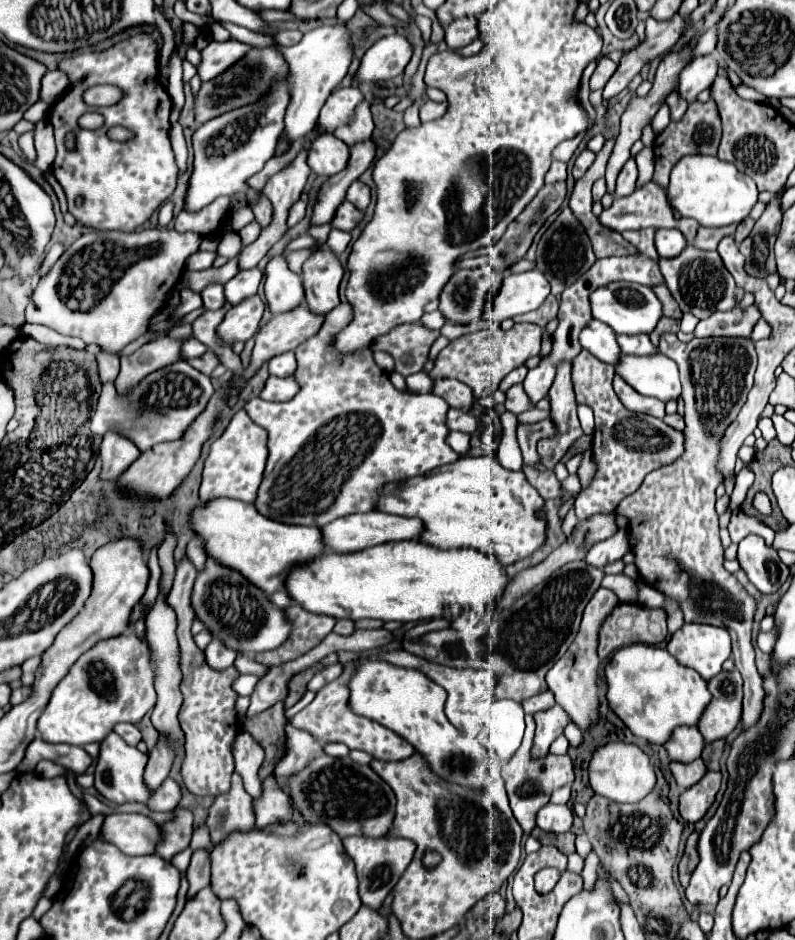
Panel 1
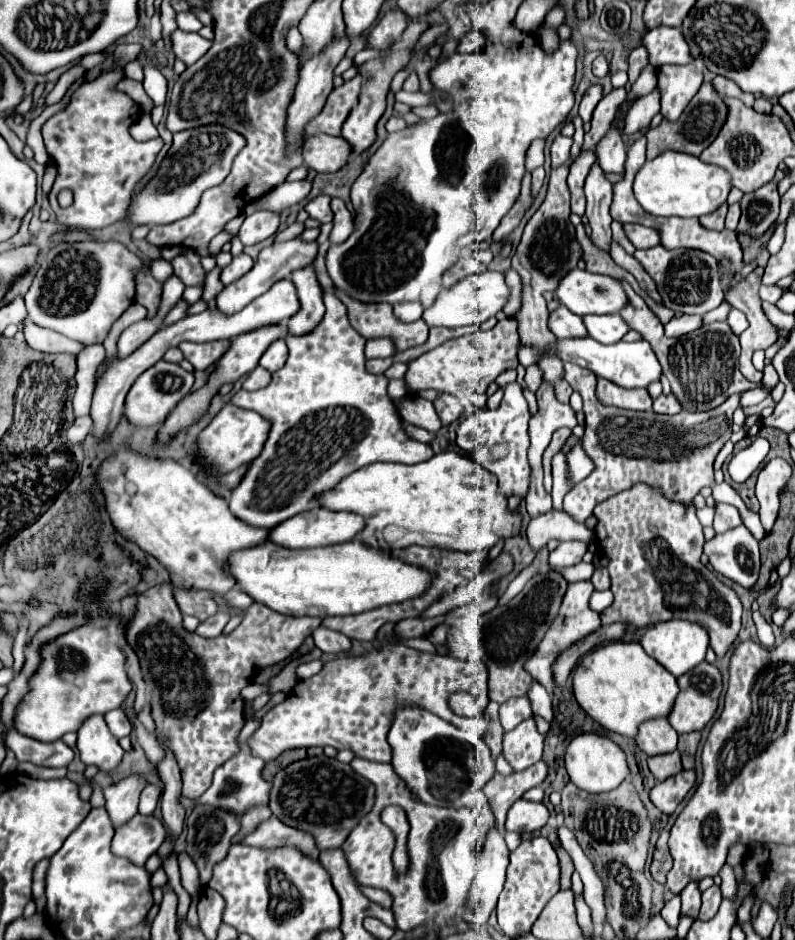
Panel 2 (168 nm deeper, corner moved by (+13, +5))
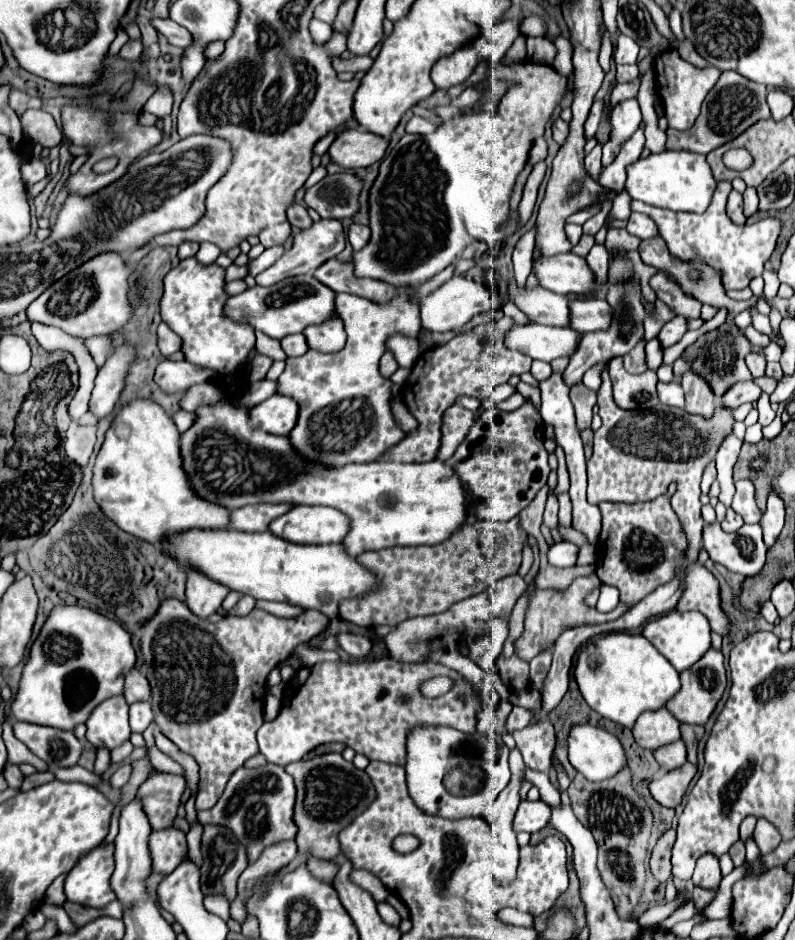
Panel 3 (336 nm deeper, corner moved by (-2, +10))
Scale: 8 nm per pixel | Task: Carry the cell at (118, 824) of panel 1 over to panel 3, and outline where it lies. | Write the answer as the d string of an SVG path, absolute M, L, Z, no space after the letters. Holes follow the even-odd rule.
M162 828L160 832L150 832L148 848L152 856L152 868L162 874L170 874L186 856L186 834L178 828Z

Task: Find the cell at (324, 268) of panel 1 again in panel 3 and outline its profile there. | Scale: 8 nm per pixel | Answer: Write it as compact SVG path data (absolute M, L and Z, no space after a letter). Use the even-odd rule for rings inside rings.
M332 312L324 324L310 324L302 334L308 340L308 346L320 352L336 352L346 344L344 322L340 320L338 312Z

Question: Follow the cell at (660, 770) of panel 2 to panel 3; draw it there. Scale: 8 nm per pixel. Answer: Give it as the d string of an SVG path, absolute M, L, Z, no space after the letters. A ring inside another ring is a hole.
M682 740L674 742L674 744L668 744L668 746L662 746L654 752L662 772L668 772L668 770L676 770L680 768L684 762L686 762L686 746Z

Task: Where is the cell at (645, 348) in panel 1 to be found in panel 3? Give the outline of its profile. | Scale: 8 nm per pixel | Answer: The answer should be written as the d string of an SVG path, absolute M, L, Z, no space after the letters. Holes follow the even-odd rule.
M586 298L586 300L572 300L572 322L570 328L578 332L598 332L608 328L612 322L612 308L604 298Z

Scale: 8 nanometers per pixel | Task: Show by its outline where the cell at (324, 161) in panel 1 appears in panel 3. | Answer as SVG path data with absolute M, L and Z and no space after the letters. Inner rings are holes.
M358 128L342 130L328 148L330 160L342 168L366 168L382 160L388 140Z

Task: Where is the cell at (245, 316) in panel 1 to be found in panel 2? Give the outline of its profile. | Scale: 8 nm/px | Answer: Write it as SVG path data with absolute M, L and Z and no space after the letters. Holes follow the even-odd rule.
M295 237L291 241L283 241L283 243L273 243L273 245L265 247L259 253L259 257L257 257L257 261L255 261L255 265L253 265L253 269L249 273L245 273L241 279L237 279L235 283L231 283L229 287L223 287L223 291L217 295L217 307L221 311L225 311L225 313L237 313L237 311L241 311L255 297L263 295L275 281L287 279L287 277L291 277L293 271L311 265L315 261L315 257L317 257L317 249L319 249L317 241L309 243L309 241L303 241L299 237Z

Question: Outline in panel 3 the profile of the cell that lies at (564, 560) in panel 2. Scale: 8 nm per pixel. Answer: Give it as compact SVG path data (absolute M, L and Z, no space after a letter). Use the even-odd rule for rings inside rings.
M558 542L558 544L550 546L550 550L548 550L548 562L552 566L558 566L558 568L576 566L578 550L580 548L576 544L572 544L572 542Z

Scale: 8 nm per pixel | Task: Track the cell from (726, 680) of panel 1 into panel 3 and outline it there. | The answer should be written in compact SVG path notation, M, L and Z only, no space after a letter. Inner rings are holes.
M710 648L710 652L706 652L692 668L688 668L688 670L684 670L680 674L680 680L682 680L682 688L666 704L666 708L680 722L686 722L686 724L706 724L708 718L712 716L712 712L716 710L724 690L726 690L726 670L724 670L724 656L722 656L722 652Z

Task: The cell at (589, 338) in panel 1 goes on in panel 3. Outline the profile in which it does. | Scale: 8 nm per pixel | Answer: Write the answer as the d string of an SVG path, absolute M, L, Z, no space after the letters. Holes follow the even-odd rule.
M516 282L506 286L506 294L536 324L568 326L568 320L570 320L568 304L570 304L570 300L566 296L560 296L556 292L548 292L544 288L534 288L534 290L522 288L520 290L516 286Z

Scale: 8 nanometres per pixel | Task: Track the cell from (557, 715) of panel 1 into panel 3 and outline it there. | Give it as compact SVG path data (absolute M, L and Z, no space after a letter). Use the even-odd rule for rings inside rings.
M542 718L522 730L512 732L516 746L520 754L524 756L524 762L540 772L548 772L552 766L552 752L556 746L556 734L554 726Z

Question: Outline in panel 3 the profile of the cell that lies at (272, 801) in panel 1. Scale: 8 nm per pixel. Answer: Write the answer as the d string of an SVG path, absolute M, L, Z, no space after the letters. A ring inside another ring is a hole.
M310 856L306 860L306 866L316 878L328 880L328 882L332 882L336 872L338 872L338 864L336 862L332 862L332 860L316 860L316 856Z

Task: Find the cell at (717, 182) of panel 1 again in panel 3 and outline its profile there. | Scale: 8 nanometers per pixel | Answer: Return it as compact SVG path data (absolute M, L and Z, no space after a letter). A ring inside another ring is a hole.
M666 150L660 154L650 154L648 158L640 158L636 164L628 166L626 190L632 198L642 200L650 206L668 208L676 212L704 212L712 202L716 192L716 180L712 176L710 164L704 154L684 152L684 150Z

